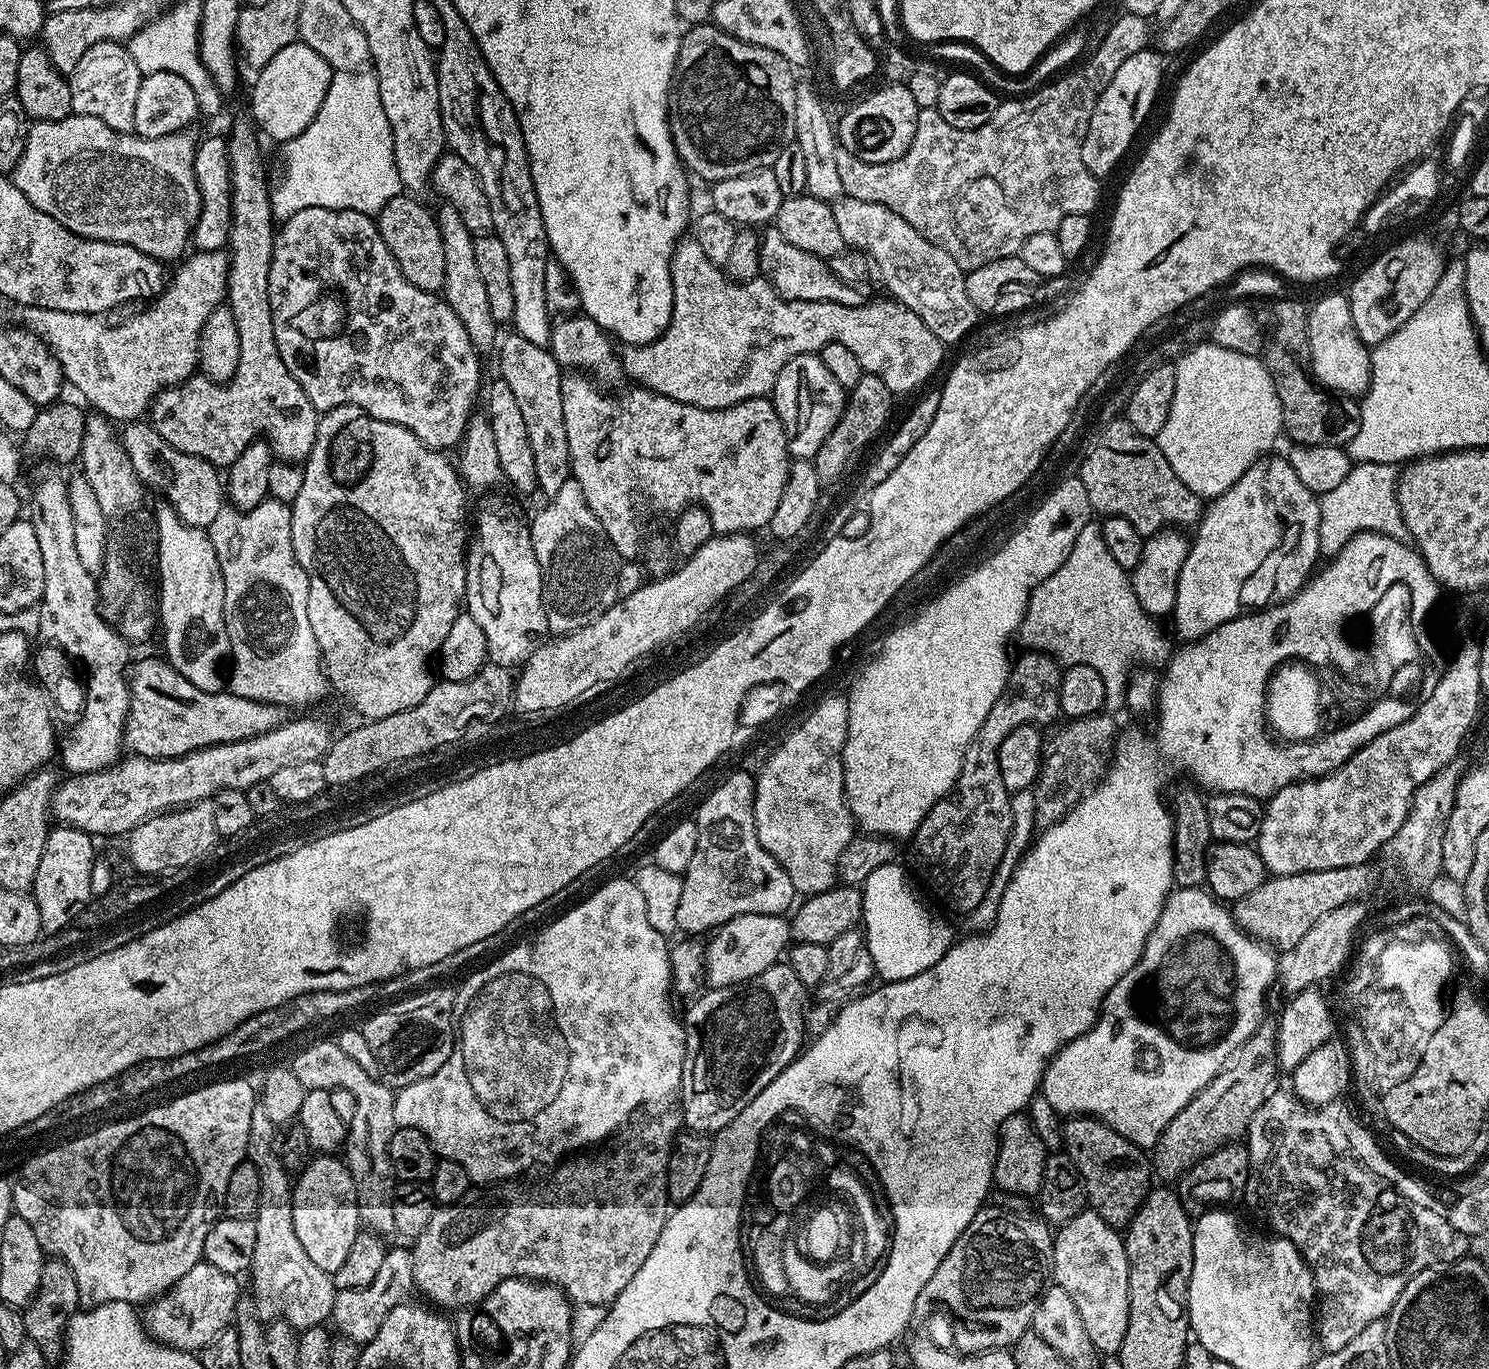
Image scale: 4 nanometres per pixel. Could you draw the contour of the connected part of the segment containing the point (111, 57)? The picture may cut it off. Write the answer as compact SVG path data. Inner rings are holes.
M111 40L98 42L98 46L90 46L90 50L82 54L78 66L74 66L71 76L68 77L73 113L77 116L98 118L114 130L131 133L134 130L135 99L138 98L143 77L143 73L138 70L138 64L123 43Z

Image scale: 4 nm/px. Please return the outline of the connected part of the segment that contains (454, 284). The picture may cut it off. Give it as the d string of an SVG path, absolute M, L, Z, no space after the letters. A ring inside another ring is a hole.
M447 202L439 205L435 213L436 221L440 224L442 236L442 254L446 260L446 278L442 289L442 299L446 301L458 314L462 326L466 326L466 334L470 334L470 342L476 347L477 353L485 354L497 347L498 325L490 314L490 301L486 298L486 285L478 274L478 266L474 259L474 237L470 230L466 230L466 222L462 222L462 214L454 210Z

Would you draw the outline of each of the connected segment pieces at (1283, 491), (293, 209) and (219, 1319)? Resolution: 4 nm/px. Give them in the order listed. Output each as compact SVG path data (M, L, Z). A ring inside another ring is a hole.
M1274 455L1259 459L1225 493L1213 499L1203 509L1200 522L1194 528L1196 537L1191 537L1186 562L1182 562L1182 570L1178 574L1176 601L1170 613L1170 621L1172 620L1177 634L1181 636L1181 641L1191 641L1194 636L1192 604L1196 608L1204 604L1205 629L1217 628L1218 625L1241 615L1240 603L1244 603L1248 610L1283 604L1296 595L1313 575L1317 567L1316 560L1321 559L1318 542L1318 496L1302 486L1298 474L1294 474L1283 455Z
M375 71L336 72L314 122L310 122L310 126L306 126L302 134L287 141L283 148L284 173L277 184L275 181L270 192L272 215L277 221L289 220L291 216L298 214L298 210L306 210L310 206L379 214L386 202L401 195L400 175L394 162L392 127L386 118L386 110L382 110L382 98Z
M195 1264L176 1282L157 1296L142 1314L145 1331L153 1339L168 1347L198 1352L209 1344L222 1330L229 1327L236 1315L236 1304L242 1298L241 1281L218 1270L218 1266Z

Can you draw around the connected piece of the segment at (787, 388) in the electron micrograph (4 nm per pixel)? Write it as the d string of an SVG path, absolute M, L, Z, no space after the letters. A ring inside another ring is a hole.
M805 354L790 358L790 362L782 366L770 399L788 439L789 457L812 460L818 454L822 442L826 442L830 430L838 426L838 418L842 418L846 389L838 386L834 374L822 366L819 355Z

